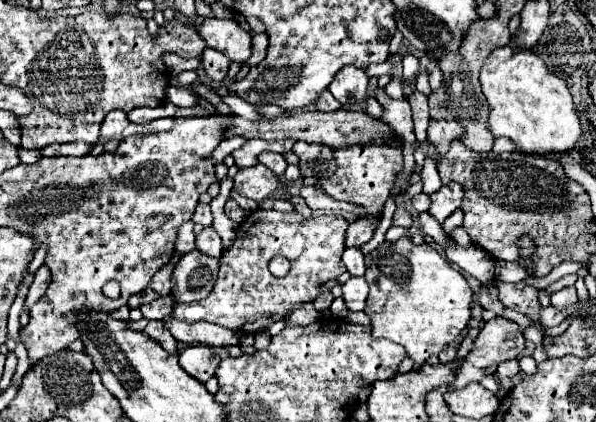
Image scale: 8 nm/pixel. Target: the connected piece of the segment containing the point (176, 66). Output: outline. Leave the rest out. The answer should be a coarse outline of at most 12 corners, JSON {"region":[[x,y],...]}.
{"region":[[173,53],[163,55],[171,75],[197,69],[199,59],[183,59]]}

